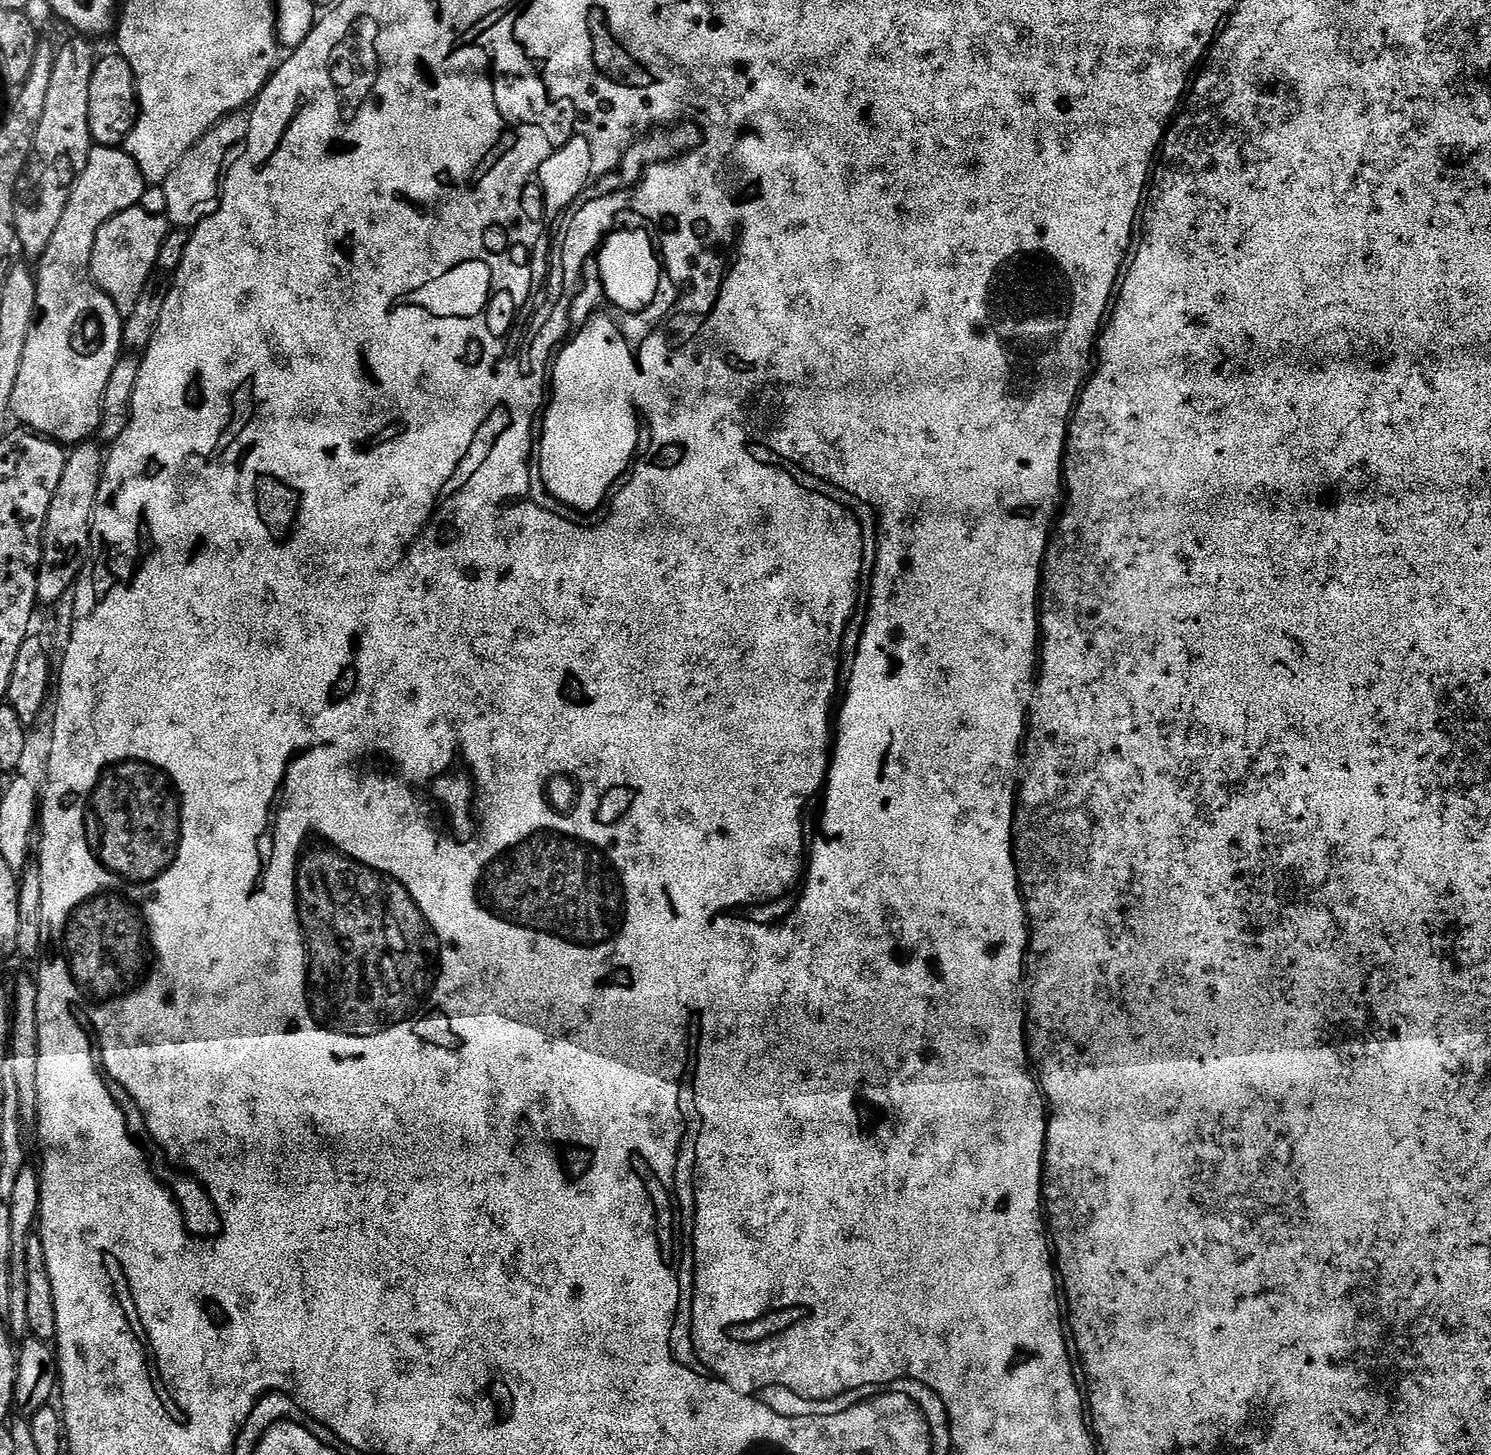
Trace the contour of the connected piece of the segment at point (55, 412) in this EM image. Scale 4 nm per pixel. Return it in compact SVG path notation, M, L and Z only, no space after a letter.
M93 146L88 155L86 170L76 180L76 185L72 187L70 202L66 202L66 210L62 214L62 222L58 222L58 230L54 230L54 238L50 238L50 246L40 255L38 267L35 269L36 289L38 290L38 302L36 303L36 321L32 323L30 334L26 338L26 350L22 353L22 367L18 374L18 383L14 386L14 398L12 399L12 414L17 421L20 420L25 429L39 432L40 435L48 437L49 440L56 441L57 444L65 446L75 446L91 441L99 433L100 417L104 410L104 391L110 382L110 374L114 366L120 361L123 345L123 328L125 317L121 316L120 311L114 306L114 302L94 281L92 281L92 255L94 254L94 238L98 238L98 230L114 214L122 214L122 210L130 210L137 207L145 190L144 175L142 170L138 170L138 162L123 147L99 147Z

